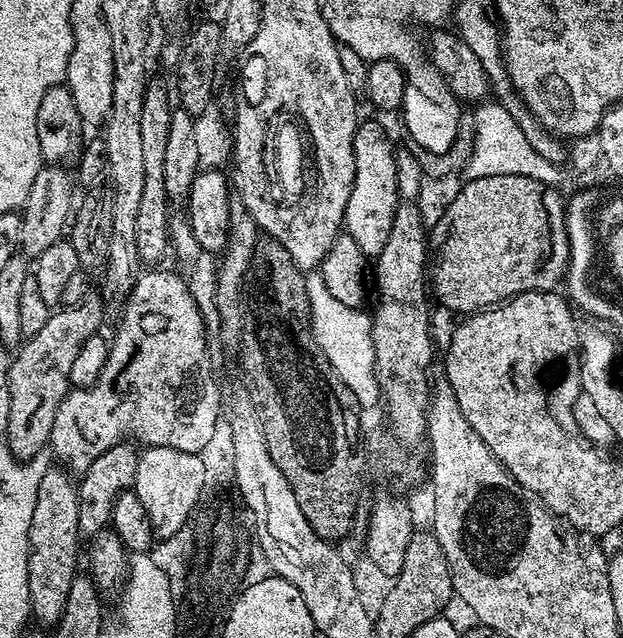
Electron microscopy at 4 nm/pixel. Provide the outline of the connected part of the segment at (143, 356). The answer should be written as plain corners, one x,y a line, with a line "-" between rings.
144,270
137,275
132,293
122,305
124,313
120,316
116,337
111,337
106,366
100,371
100,377
88,388
72,388
58,406
50,452
65,460
60,462
69,469
77,468
77,473
83,474
99,455
115,444
134,437
140,416
148,416
147,443
151,447
166,446
197,454
205,451
203,448
216,436
216,423
219,420
221,423
220,388
212,373
212,356
208,353
209,333
188,283
179,271
152,271
156,270

